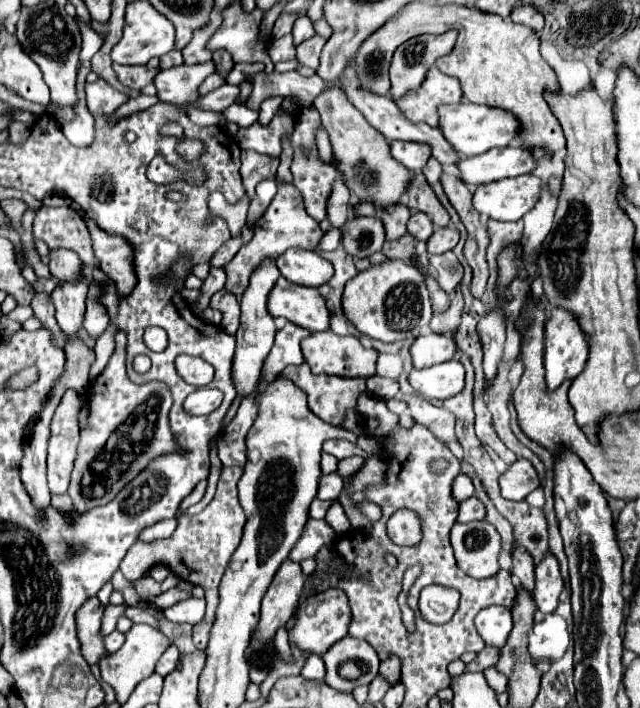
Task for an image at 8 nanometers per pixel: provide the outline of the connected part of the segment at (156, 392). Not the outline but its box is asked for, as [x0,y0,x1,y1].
[69,333,179,511]

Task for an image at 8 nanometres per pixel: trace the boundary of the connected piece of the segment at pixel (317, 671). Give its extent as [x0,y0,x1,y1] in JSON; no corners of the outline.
[301,655,325,679]

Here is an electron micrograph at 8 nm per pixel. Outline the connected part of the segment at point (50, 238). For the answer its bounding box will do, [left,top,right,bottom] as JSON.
[33,205,99,267]

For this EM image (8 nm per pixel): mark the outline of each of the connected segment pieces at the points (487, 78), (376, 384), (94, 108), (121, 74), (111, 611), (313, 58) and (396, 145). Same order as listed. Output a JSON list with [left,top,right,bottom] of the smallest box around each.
[[355,1,565,155],[367,375,399,399],[85,79,129,115],[115,65,161,89],[103,605,127,635],[297,35,325,71],[391,141,431,173]]

